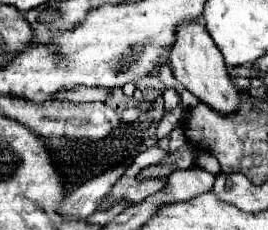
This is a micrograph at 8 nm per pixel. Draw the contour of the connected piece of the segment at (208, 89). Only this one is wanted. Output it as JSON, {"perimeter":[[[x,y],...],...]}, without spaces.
{"perimeter":[[[185,21],[183,25],[179,25],[179,29],[175,31],[175,43],[171,45],[169,51],[169,61],[177,81],[185,89],[189,89],[199,101],[207,103],[219,113],[231,113],[233,109],[239,107],[237,87],[231,83],[223,57],[201,21]]]}

